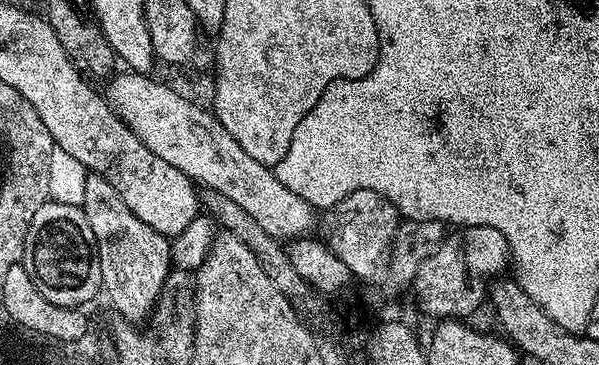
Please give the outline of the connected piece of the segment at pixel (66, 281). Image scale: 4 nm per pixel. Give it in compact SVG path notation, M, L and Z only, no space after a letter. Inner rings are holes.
M48 199L47 203L40 206L37 214L33 214L33 222L29 222L21 263L36 289L55 305L80 307L100 293L101 270L99 259L95 256L95 235L93 230L89 230L89 222L80 205L62 205L61 202Z

